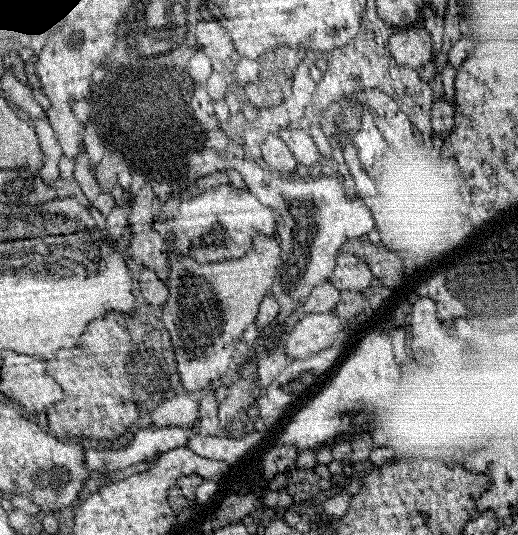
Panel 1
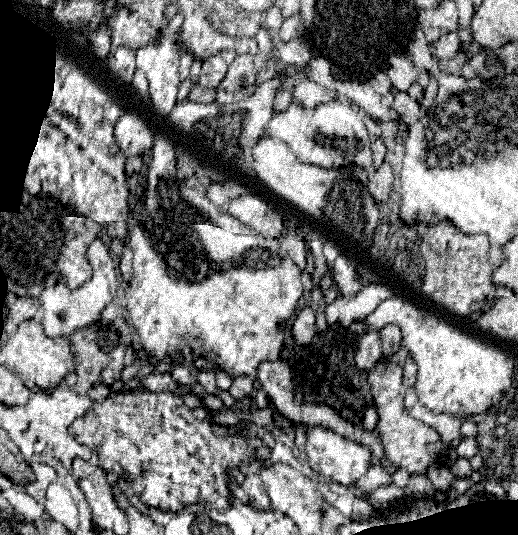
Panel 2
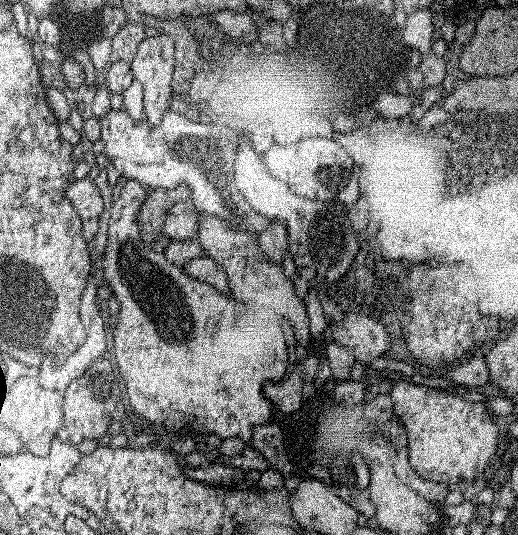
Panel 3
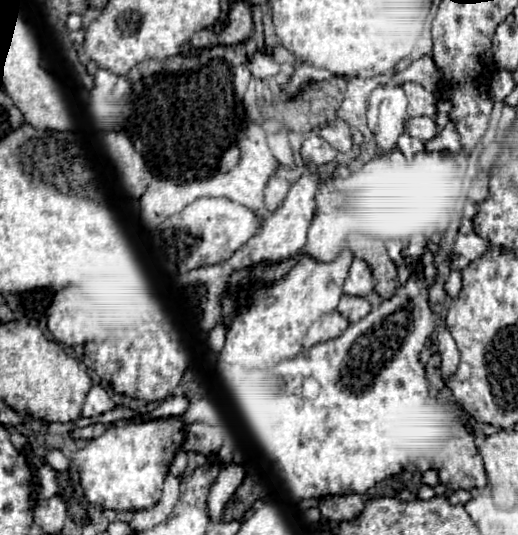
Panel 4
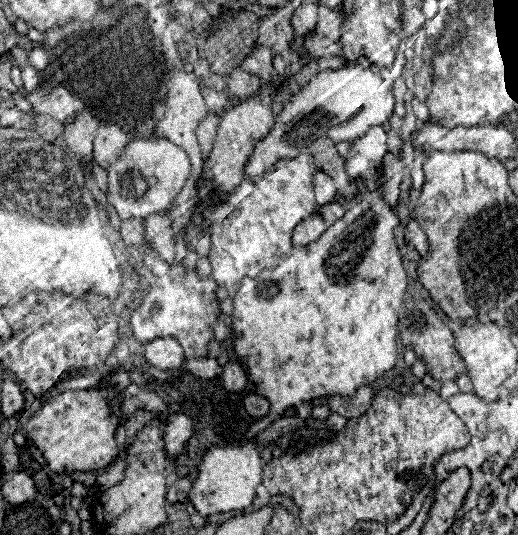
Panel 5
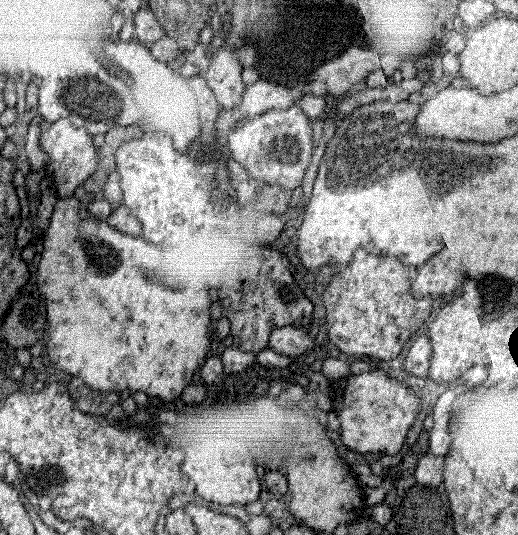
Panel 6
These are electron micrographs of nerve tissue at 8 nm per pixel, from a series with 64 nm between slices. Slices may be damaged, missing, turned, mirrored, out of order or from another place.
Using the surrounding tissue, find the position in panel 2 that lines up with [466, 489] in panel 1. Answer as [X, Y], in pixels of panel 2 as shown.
[95, 430]

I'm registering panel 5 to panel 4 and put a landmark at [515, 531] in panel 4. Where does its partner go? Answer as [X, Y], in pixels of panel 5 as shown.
[501, 417]

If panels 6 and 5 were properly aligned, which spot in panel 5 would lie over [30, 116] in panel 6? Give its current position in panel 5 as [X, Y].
[405, 118]

